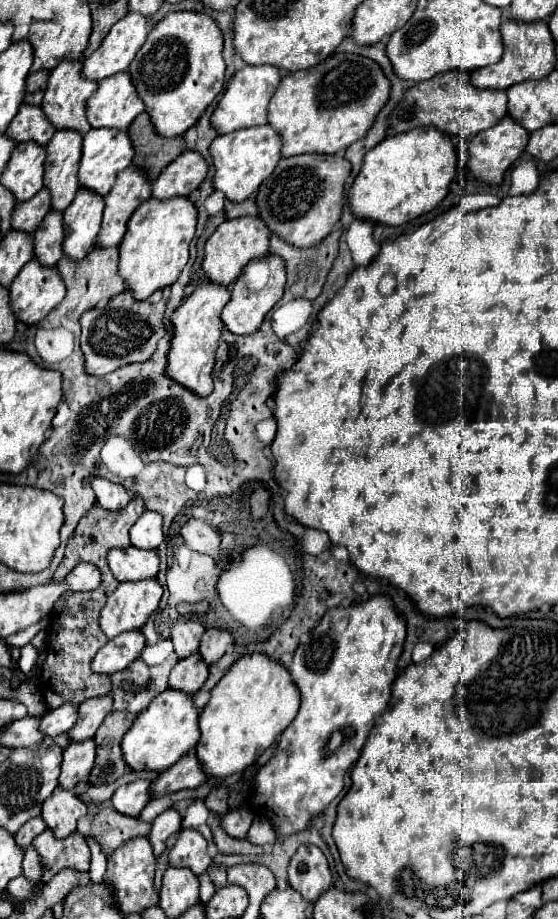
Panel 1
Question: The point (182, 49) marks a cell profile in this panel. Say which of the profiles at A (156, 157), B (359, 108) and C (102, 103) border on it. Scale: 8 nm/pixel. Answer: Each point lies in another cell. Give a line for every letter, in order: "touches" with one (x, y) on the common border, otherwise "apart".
A: touches (157, 131)
B: apart
C: touches (136, 89)

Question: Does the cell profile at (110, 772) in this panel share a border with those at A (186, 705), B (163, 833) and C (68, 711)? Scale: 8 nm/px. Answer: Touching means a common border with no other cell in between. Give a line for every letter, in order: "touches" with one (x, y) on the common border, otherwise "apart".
A: touches (121, 748)
B: apart
C: apart

